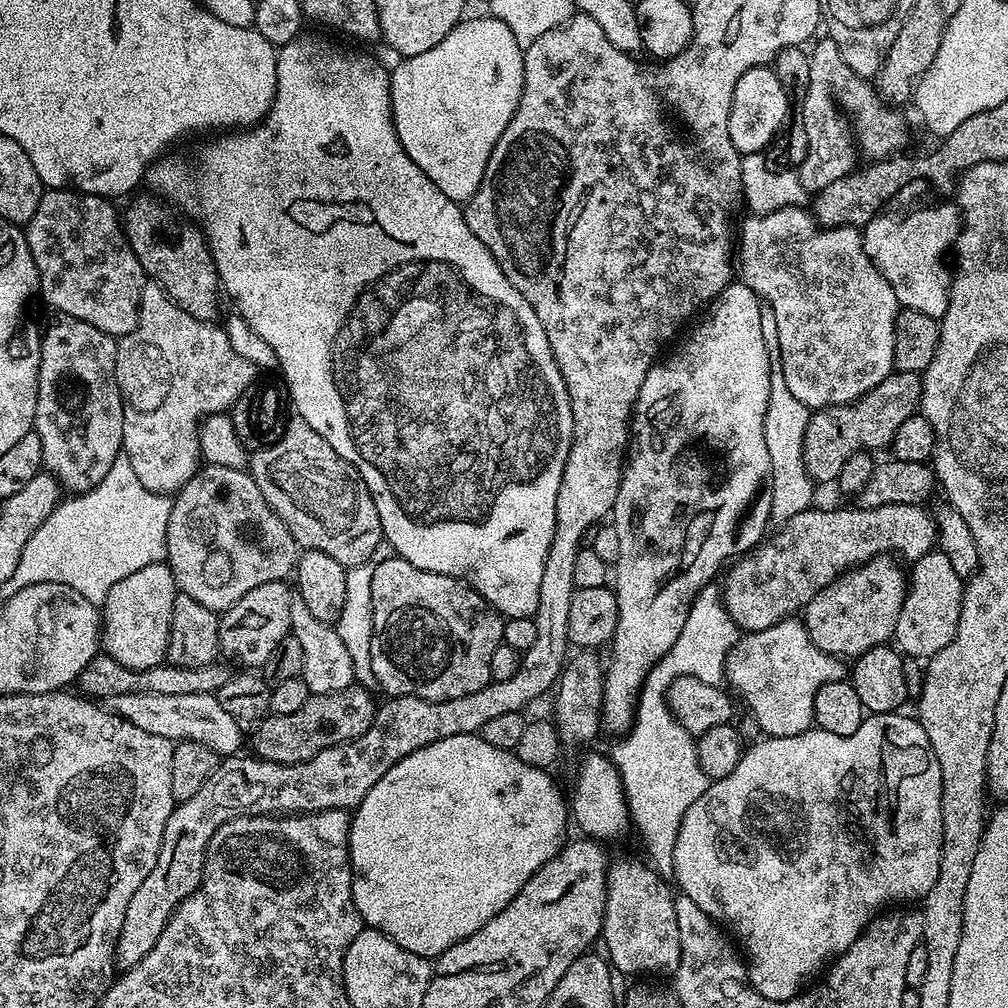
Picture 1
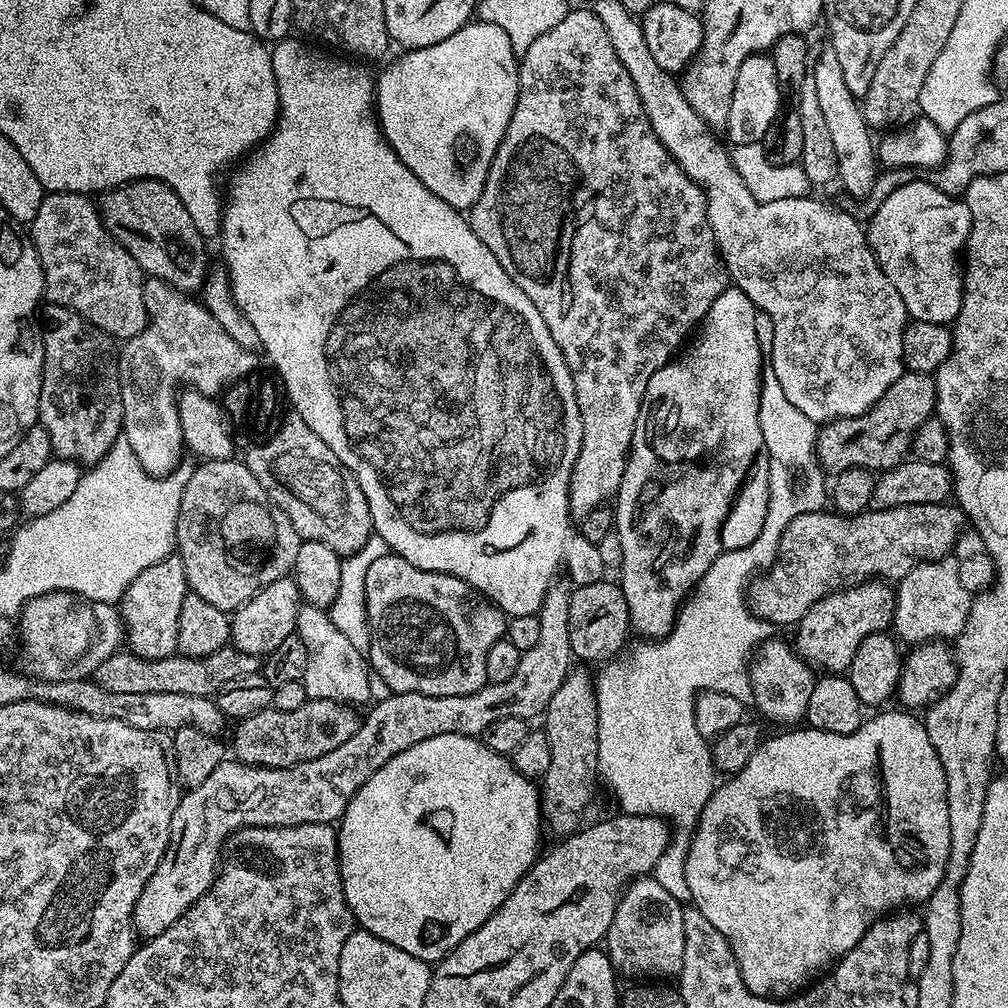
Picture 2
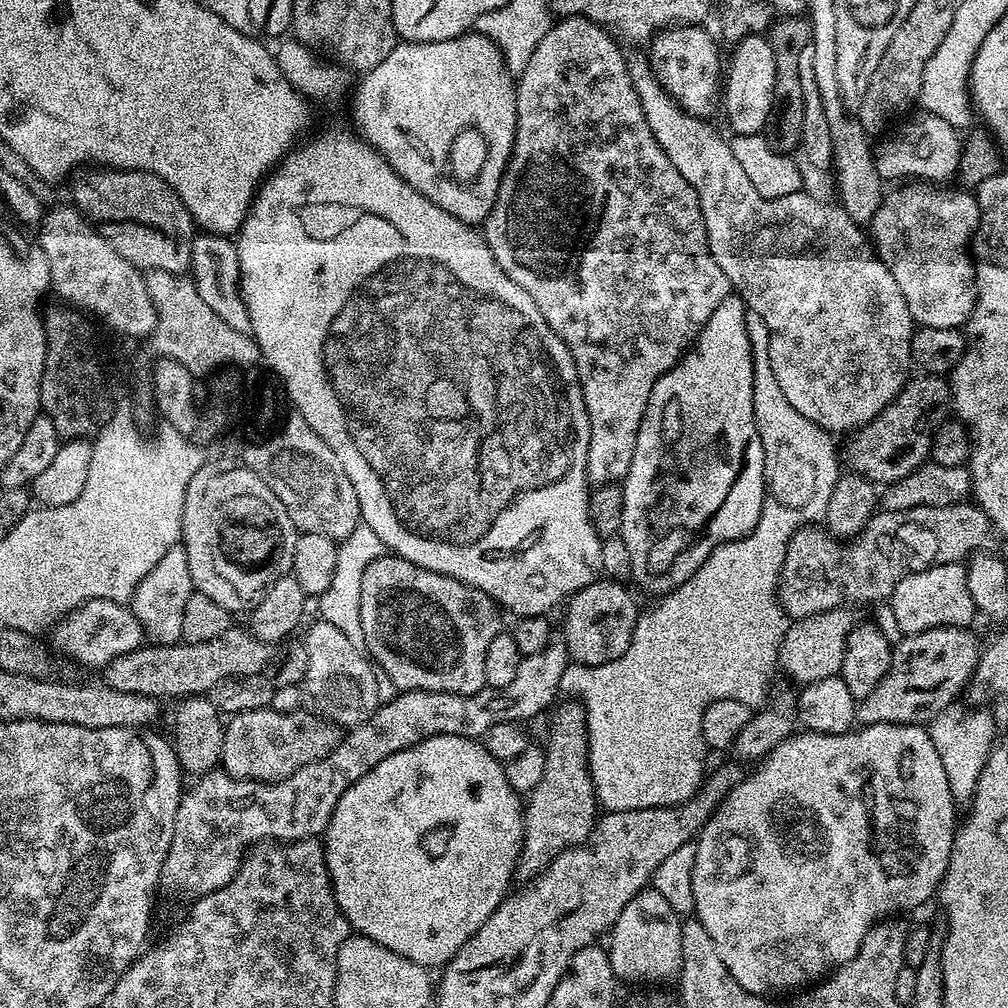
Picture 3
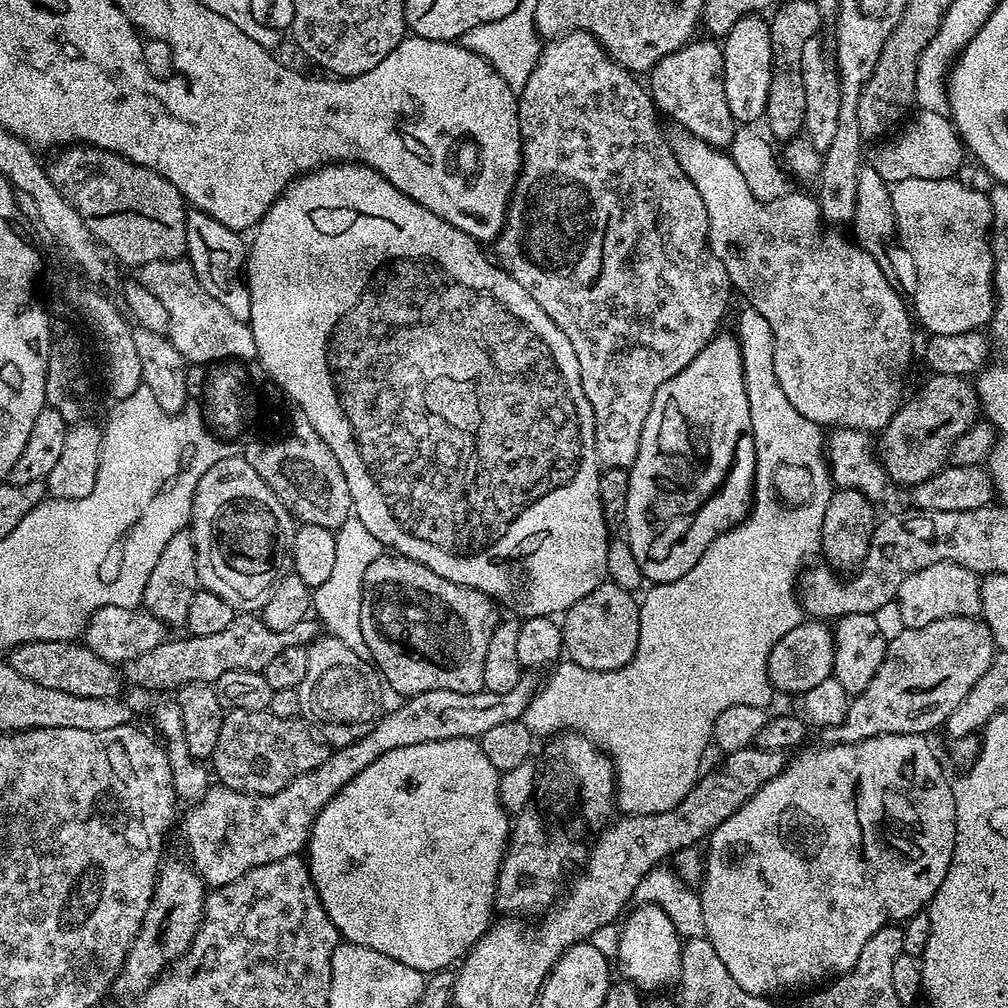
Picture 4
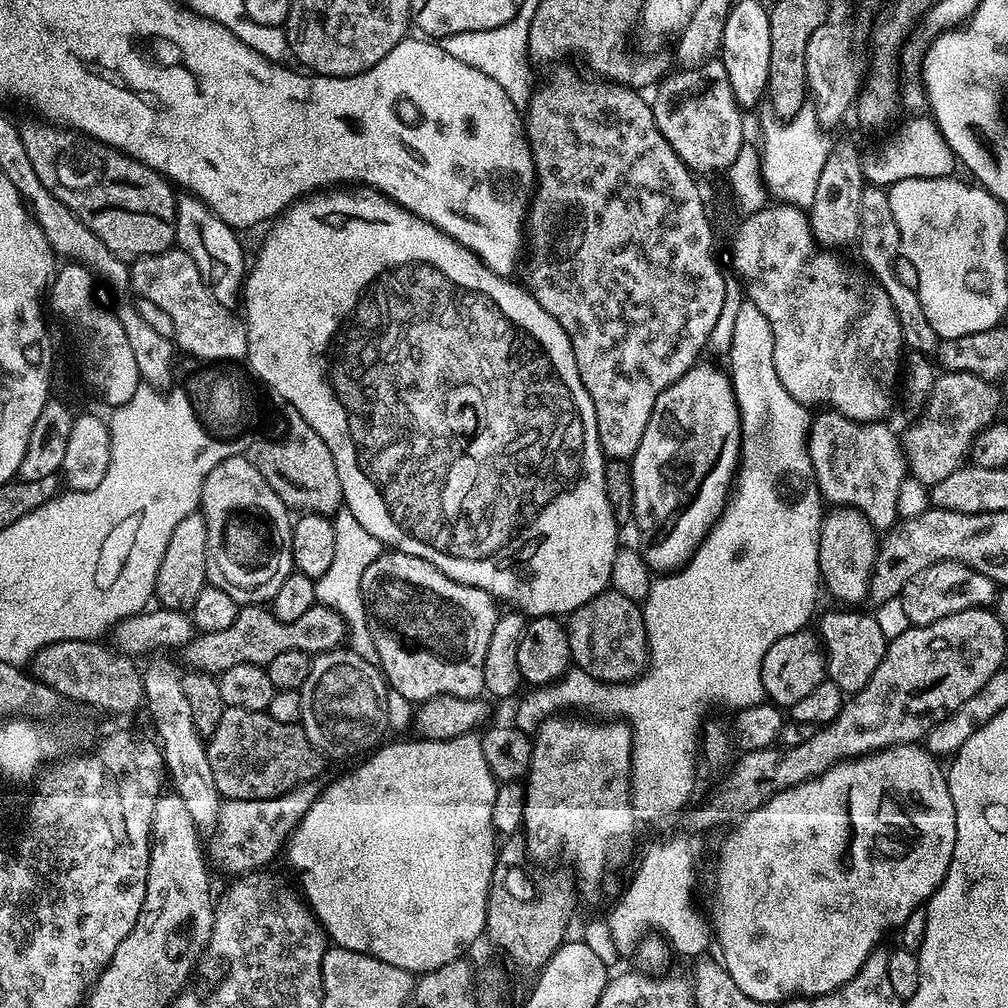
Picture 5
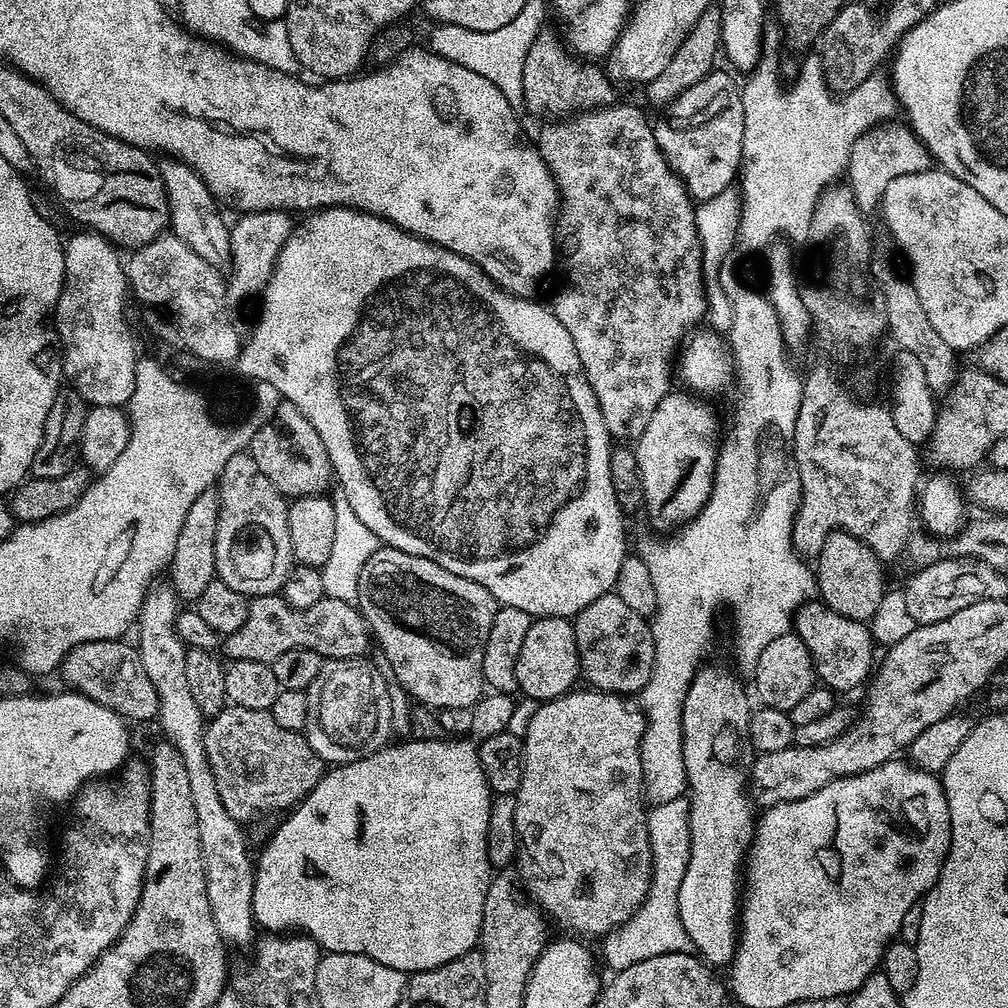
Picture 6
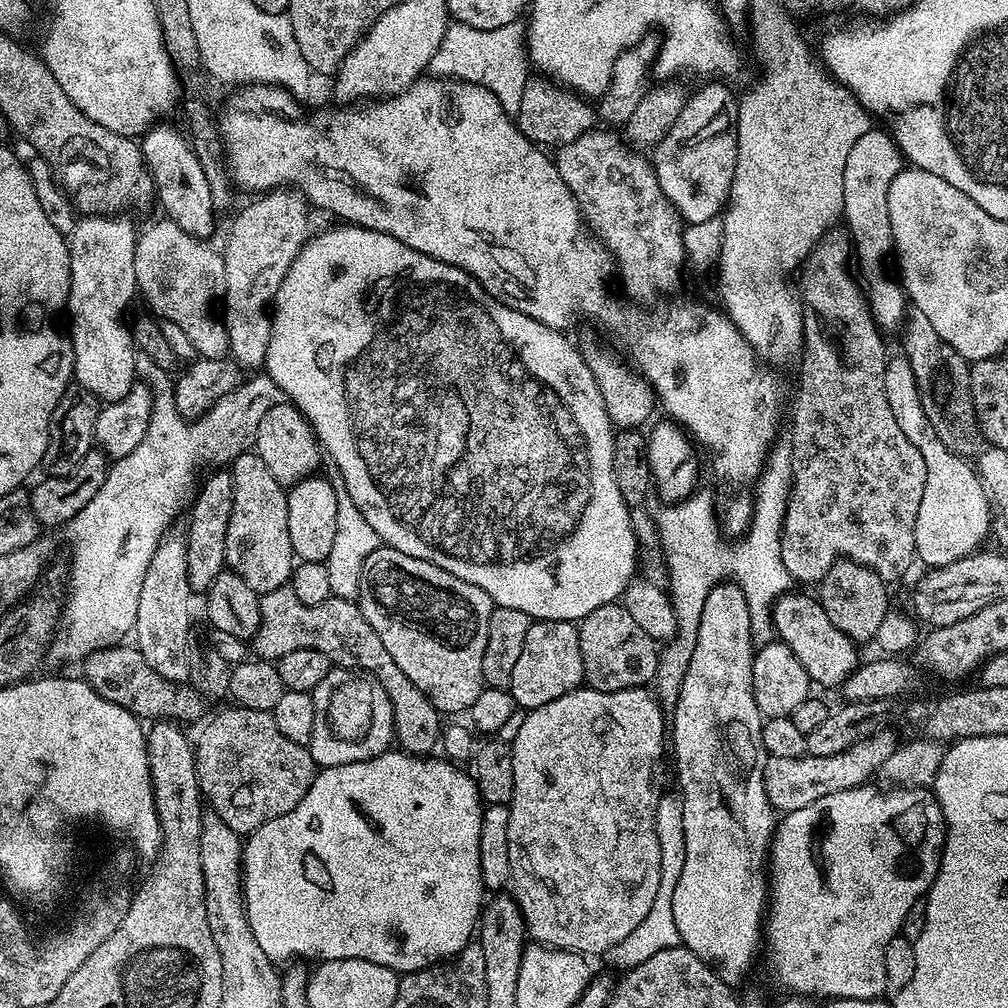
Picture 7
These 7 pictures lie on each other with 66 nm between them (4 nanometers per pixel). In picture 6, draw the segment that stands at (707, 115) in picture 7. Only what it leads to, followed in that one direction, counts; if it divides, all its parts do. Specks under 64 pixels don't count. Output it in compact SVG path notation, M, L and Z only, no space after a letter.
M731 71L728 72L707 72L701 80L694 82L694 86L690 86L667 105L668 117L655 121L652 130L660 153L696 202L713 198L721 194L722 190L733 187L742 167L742 88L738 80L736 84L737 77Z

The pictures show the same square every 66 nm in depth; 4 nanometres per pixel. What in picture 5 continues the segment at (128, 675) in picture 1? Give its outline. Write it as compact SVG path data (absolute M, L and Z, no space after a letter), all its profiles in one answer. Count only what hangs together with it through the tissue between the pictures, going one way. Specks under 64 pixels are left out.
M315 603L302 618L294 622L282 622L271 607L263 604L245 604L240 609L238 618L234 618L234 626L226 626L226 630L200 632L182 649L184 660L189 669L198 672L219 674L230 670L230 666L243 664L259 664L267 666L282 650L302 650L309 654L329 652L341 647L348 634L348 625L337 612L326 606Z

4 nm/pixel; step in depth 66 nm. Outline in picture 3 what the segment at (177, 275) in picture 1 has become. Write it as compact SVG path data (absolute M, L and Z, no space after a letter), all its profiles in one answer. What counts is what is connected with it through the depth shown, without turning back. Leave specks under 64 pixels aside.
M96 166L81 171L71 184L71 203L126 262L141 270L166 270L177 274L191 269L192 240L198 232L182 198L178 198L162 178L149 172Z

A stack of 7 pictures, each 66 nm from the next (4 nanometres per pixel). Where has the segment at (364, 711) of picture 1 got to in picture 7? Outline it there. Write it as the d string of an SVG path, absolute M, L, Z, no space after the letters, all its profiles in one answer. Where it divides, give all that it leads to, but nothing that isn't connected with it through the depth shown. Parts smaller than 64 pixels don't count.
M231 706L220 712L212 721L203 725L197 736L194 736L196 754L196 773L200 779L200 794L211 811L224 822L230 830L241 834L250 834L258 830L266 822L274 818L282 818L282 814L290 814L298 802L310 790L316 777L318 766L308 753L307 747L298 742L290 742L282 730L274 723L271 712L250 710L239 706Z

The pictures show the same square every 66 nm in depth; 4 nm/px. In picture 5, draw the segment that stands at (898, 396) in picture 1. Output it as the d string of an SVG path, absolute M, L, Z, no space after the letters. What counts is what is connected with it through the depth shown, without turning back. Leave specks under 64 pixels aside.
M941 371L920 416L902 432L904 458L908 461L911 479L931 486L954 474L958 461L969 459L974 438L997 419L1000 412L1000 392L995 383L969 372Z

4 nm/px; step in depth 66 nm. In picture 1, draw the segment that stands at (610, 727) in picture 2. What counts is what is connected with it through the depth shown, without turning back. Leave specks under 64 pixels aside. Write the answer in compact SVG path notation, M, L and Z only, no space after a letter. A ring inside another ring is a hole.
M773 378L770 382L770 402L766 406L764 433L772 467L772 520L776 522L794 518L794 514L802 514L814 504L814 481L804 465L804 439L809 415L810 409L798 402L794 394L790 394L790 386L786 386L784 379ZM715 583L707 584L694 598L690 606L690 614L686 614L686 626L682 626L682 634L678 634L678 642L670 646L670 650L650 670L648 677L644 679L644 685L640 687L640 699L636 701L636 719L632 721L627 733L619 737L620 740L610 751L612 765L621 775L622 786L625 787L625 798L628 803L628 814L631 823L640 831L648 846L647 859L651 868L660 877L668 878L673 875L674 846L678 839L680 824L683 816L694 802L706 794L709 786L709 778L706 770L698 762L698 750L696 749L697 737L691 736L679 722L675 714L668 707L668 687L679 676L693 676L707 684L717 686L725 683L724 667L728 661L730 651L738 639L736 623L730 618L730 614L724 609L722 592Z

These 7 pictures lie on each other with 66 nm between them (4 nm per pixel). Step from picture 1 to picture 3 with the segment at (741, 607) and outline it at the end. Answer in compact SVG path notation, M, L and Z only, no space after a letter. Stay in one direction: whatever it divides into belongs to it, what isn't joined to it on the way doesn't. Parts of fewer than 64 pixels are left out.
M961 502L950 506L918 506L914 510L897 512L880 510L868 519L862 531L847 542L823 527L805 526L794 533L786 546L786 558L780 571L778 599L784 613L792 620L801 620L835 608L872 604L875 600L887 601L894 586L898 586L902 578L936 564L959 564L967 561L973 554L989 547L988 539L991 536L994 536L992 523L975 502Z

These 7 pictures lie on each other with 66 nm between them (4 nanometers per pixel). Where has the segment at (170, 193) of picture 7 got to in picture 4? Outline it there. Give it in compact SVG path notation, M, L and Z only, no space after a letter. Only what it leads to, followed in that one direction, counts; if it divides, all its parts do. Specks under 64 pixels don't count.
M189 211L186 215L186 259L194 270L202 290L214 298L214 302L224 306L231 317L248 324L250 318L250 294L246 283L246 240L230 226L222 226L210 214Z

